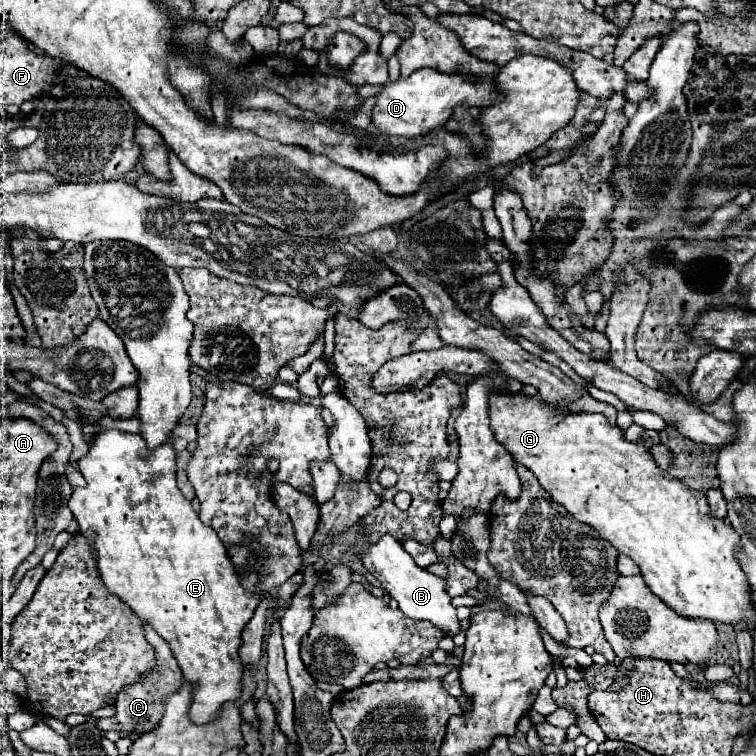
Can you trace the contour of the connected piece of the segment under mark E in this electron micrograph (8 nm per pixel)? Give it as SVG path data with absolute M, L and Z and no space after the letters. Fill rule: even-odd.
M100 429L90 439L88 455L78 459L78 467L80 467L80 473L84 475L84 479L86 479L86 487L74 487L72 497L68 501L68 507L70 507L72 515L74 515L74 519L78 521L80 535L86 537L88 541L92 541L92 545L94 545L96 565L98 565L100 579L106 585L106 589L110 593L118 595L120 599L124 599L138 617L146 619L158 631L158 635L164 637L170 643L172 653L174 653L174 657L176 657L176 661L178 661L178 665L180 665L180 669L184 673L184 679L190 679L192 685L196 685L194 691L192 691L194 701L192 701L192 707L190 707L190 719L194 719L194 723L204 723L206 719L214 719L214 715L216 715L218 707L222 707L222 703L238 699L240 679L242 679L242 663L238 659L240 631L250 621L250 615L254 613L254 607L258 605L258 595L246 595L242 591L242 587L238 587L238 579L234 579L234 567L230 567L230 559L226 559L224 543L218 539L218 535L208 525L204 525L200 521L200 517L192 509L190 501L178 489L178 483L176 483L176 457L178 457L178 453L174 451L174 443L172 441L166 441L166 443L158 445L156 449L148 449L146 441L140 435L124 433L124 431L118 431L118 429Z

